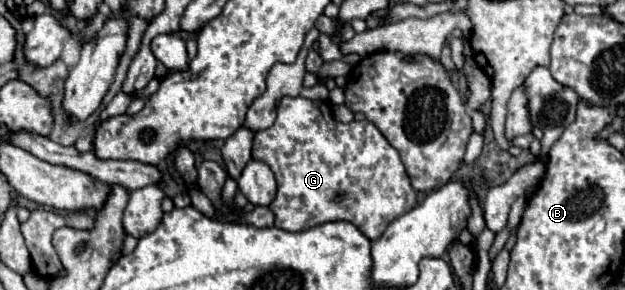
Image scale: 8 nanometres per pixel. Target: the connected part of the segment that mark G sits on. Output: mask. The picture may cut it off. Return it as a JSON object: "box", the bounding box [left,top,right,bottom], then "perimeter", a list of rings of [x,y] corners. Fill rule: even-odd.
{"box":[252,96,416,240],"perimeter":[[[302,96],[282,98],[276,122],[254,134],[252,158],[268,164],[276,176],[278,194],[270,204],[270,210],[276,214],[276,226],[282,230],[296,232],[344,220],[360,228],[366,238],[376,240],[394,218],[416,206],[416,190],[410,184],[398,150],[394,150],[382,132],[368,120],[352,120],[348,124],[338,122],[332,116],[328,102],[314,102]]]}

